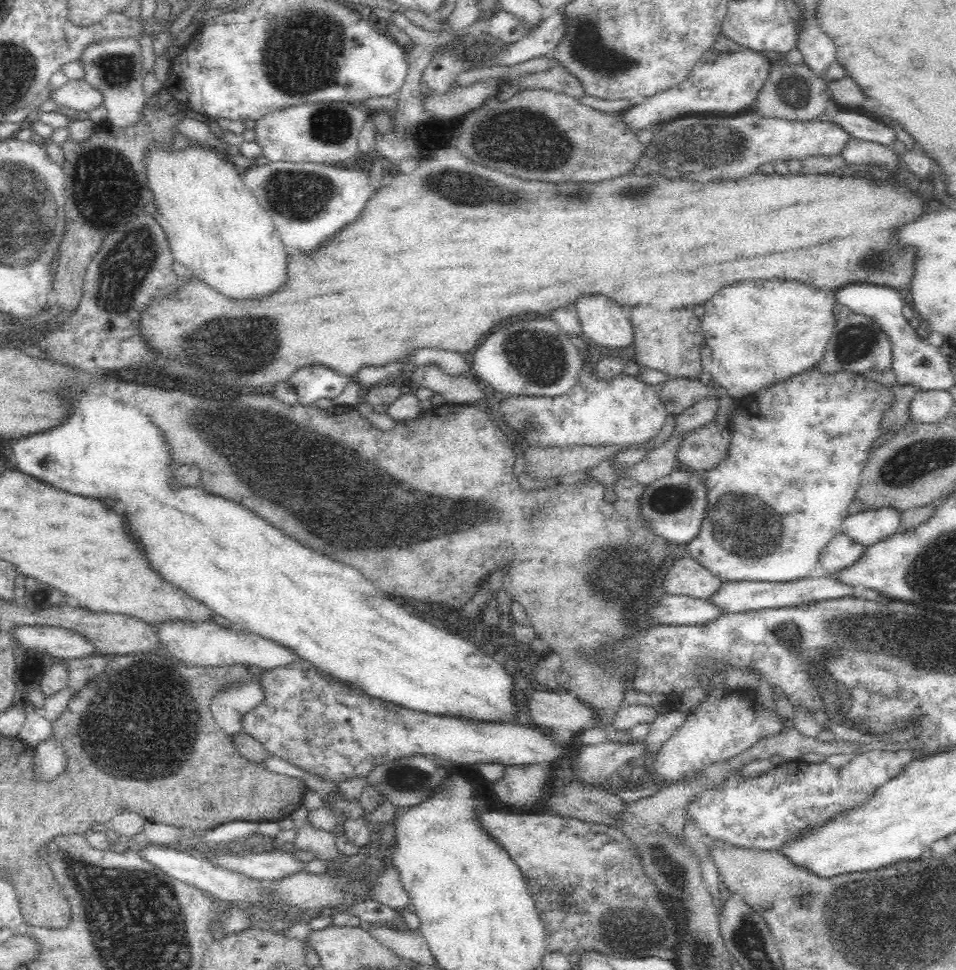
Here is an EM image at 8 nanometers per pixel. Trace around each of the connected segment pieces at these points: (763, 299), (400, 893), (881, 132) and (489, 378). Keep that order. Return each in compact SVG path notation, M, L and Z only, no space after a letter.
M746 278L742 282L736 282L734 286L724 288L722 294L716 294L706 302L705 315L701 318L704 333L702 363L708 381L717 380L727 394L741 400L773 384L812 371L824 357L834 332L837 323L834 314L836 303L835 292L822 290L816 284L804 280Z
M391 867L378 878L371 890L371 898L390 908L406 909L409 904L408 893L404 890L398 873Z
M838 112L835 118L856 139L875 141L888 146L897 140L894 127L892 128L886 119L878 120L878 118L870 118L866 114L856 114L856 112Z
M552 318L510 324L494 332L470 356L481 384L515 397L557 397L571 391L581 378L584 356L552 322Z

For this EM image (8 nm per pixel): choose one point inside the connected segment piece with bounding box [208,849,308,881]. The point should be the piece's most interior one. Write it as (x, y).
(272, 865)

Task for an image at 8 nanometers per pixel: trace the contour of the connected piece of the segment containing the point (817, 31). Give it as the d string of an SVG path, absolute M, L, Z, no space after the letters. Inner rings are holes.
M807 16L805 30L797 44L803 54L806 66L816 75L825 77L830 64L837 60L837 48L834 41L821 30L814 17Z

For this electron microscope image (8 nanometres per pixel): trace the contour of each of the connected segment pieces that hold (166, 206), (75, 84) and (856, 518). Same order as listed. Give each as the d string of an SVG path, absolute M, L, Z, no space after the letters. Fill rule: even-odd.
M193 145L185 151L154 152L145 161L147 162L148 184L152 189L157 208L155 214L158 216L158 221L165 228L165 233L168 236L169 245L175 260L188 270L191 270L196 281L208 285L214 291L218 292L218 294L224 294L226 298L232 298L232 300L260 300L260 298L266 298L266 296L276 294L282 286L286 286L286 282L288 282L288 260L290 260L291 255L286 256L284 244L280 240L276 240L279 232L277 231L274 220L259 203L254 193L244 184L238 167L212 149L195 147Z
M69 80L65 86L53 92L51 99L61 107L67 107L78 112L90 113L101 106L104 106L104 95L98 89L92 87L85 80Z
M895 506L865 508L864 511L848 515L841 527L854 540L871 545L901 530L902 513L901 508Z

